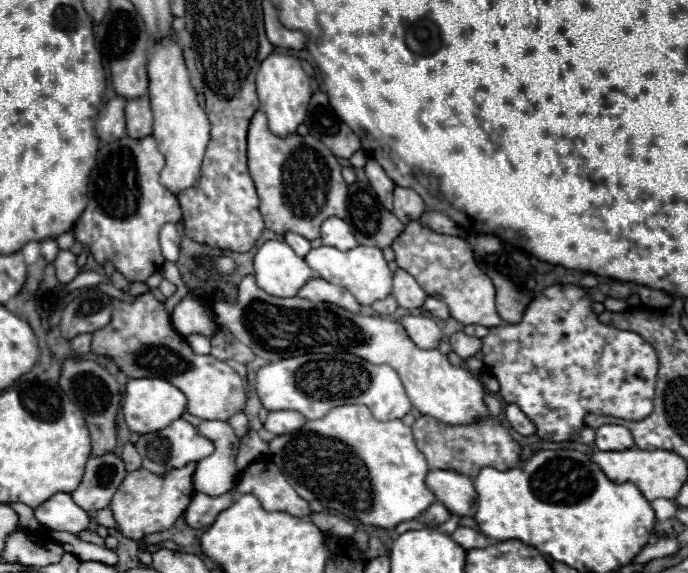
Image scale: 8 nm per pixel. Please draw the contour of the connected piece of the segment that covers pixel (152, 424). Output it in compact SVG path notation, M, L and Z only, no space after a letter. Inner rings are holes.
M135 378L127 382L125 400L123 400L123 416L131 432L149 434L167 428L173 420L181 418L187 410L187 396L175 388L169 380L163 378Z

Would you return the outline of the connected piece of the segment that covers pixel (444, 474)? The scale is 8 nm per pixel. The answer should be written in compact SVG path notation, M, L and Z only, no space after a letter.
M429 470L425 478L427 488L437 496L439 502L447 506L451 514L473 516L477 492L469 476L455 470Z

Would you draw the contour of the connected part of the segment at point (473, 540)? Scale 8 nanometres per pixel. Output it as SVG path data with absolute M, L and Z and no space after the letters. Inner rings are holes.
M459 526L459 528L451 534L451 538L453 538L459 546L463 546L465 550L471 550L471 548L487 548L487 546L489 546L489 538L487 538L487 536L483 536L481 532L477 532L477 530L473 530L473 528L467 528L467 526Z

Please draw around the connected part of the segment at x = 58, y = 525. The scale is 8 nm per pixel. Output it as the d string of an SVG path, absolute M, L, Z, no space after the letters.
M65 492L53 494L45 504L41 504L35 510L35 518L51 530L67 530L71 534L79 534L91 524L89 514L73 502L71 494Z

